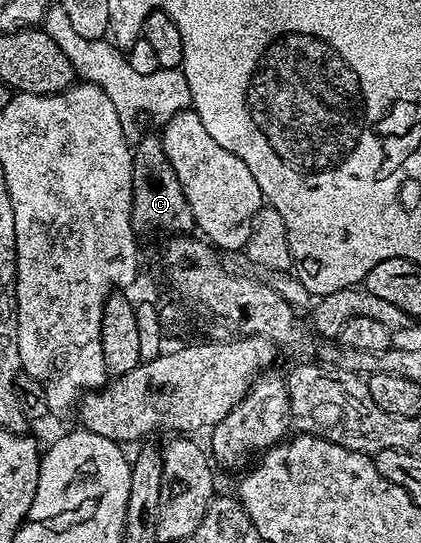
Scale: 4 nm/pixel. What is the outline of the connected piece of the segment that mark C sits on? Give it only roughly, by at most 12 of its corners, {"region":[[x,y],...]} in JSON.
{"region":[[161,134],[133,144],[134,222],[195,230]]}

